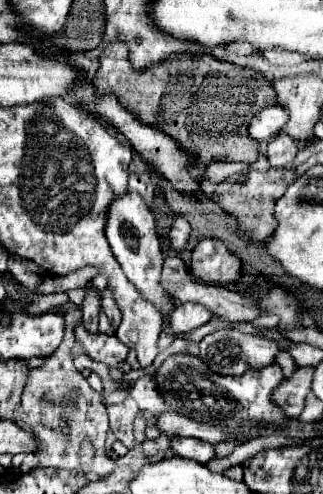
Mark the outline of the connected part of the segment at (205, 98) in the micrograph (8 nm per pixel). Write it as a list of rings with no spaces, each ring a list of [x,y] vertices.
[[[116,39],[110,45],[104,47],[100,55],[100,69],[94,75],[94,85],[100,93],[114,93],[118,95],[120,103],[128,107],[134,115],[138,113],[142,121],[150,125],[158,125],[160,131],[168,133],[170,137],[176,137],[178,143],[182,143],[188,151],[192,151],[198,159],[198,165],[208,165],[210,161],[244,161],[244,163],[254,163],[258,159],[258,143],[250,141],[246,135],[248,123],[254,117],[254,113],[262,107],[276,105],[276,91],[270,81],[264,79],[262,73],[246,67],[238,67],[226,61],[218,61],[210,57],[208,53],[198,55],[198,57],[168,57],[166,61],[158,63],[152,69],[142,69],[136,71],[132,69],[130,63],[126,63],[126,45]]]

